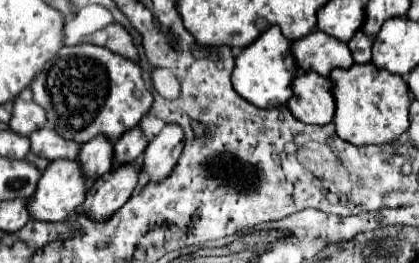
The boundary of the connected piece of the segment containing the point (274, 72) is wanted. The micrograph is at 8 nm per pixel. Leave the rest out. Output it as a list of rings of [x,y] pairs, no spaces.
[[[273,25],[263,35],[259,35],[259,39],[255,39],[255,43],[247,45],[241,51],[241,55],[235,59],[233,87],[243,99],[247,99],[249,103],[253,103],[261,109],[281,107],[293,95],[291,85],[293,85],[297,71],[299,71],[299,67],[291,53],[291,41],[283,37],[283,33],[277,25]]]

